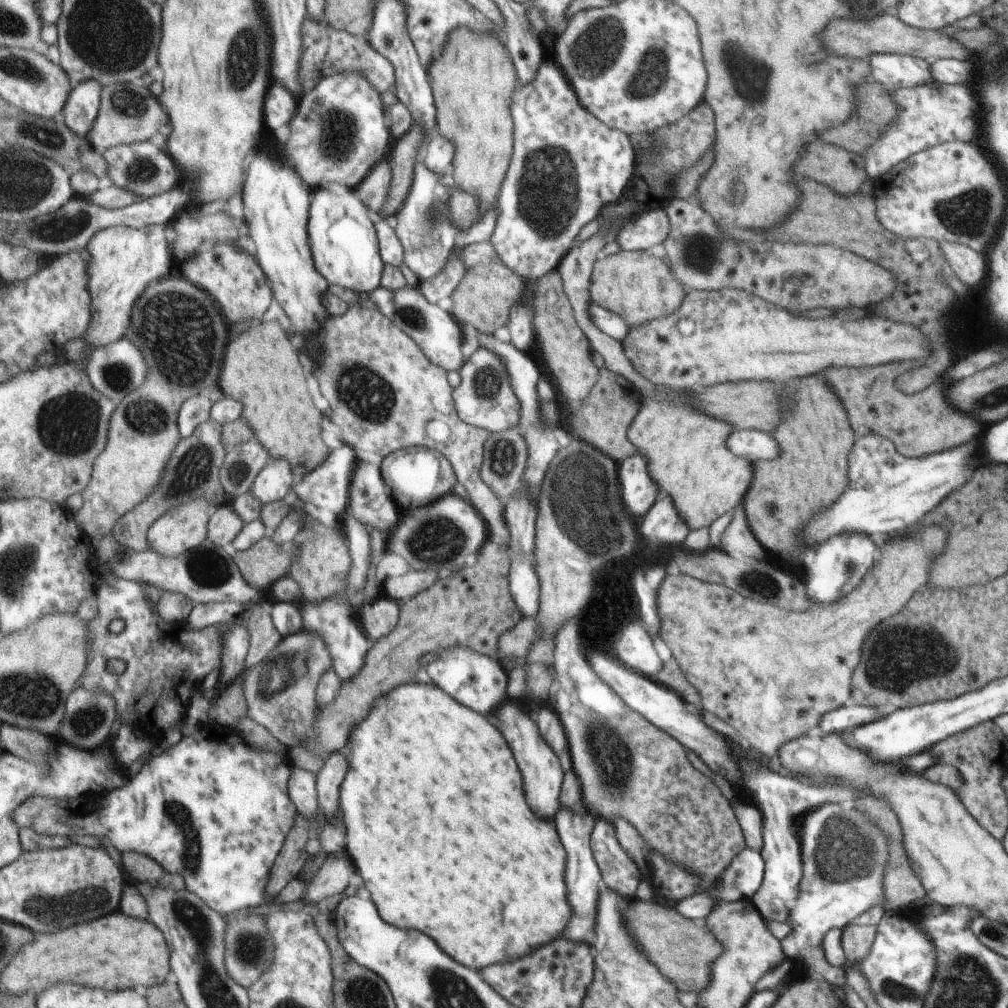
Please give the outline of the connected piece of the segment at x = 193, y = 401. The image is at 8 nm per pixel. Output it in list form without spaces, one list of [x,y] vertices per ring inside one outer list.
[[[207,393],[193,396],[184,403],[179,423],[184,437],[192,436],[202,424],[213,419],[214,404]]]

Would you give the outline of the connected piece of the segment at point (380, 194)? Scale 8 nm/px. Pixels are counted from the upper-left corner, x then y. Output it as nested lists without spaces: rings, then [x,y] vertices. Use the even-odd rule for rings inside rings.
[[[382,159],[369,176],[356,187],[357,195],[374,216],[385,204],[385,198],[389,194],[390,180],[393,180],[392,175],[388,160]]]

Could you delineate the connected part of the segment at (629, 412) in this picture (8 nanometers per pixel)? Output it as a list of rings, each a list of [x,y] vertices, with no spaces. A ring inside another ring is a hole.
[[[604,366],[600,370],[597,384],[584,400],[584,408],[574,412],[570,422],[580,439],[590,442],[590,445],[596,446],[599,451],[606,452],[610,458],[618,458],[618,462],[622,462],[639,452],[638,446],[630,441],[628,432],[641,410],[642,403],[640,390],[633,388],[627,381],[622,380],[620,374]]]

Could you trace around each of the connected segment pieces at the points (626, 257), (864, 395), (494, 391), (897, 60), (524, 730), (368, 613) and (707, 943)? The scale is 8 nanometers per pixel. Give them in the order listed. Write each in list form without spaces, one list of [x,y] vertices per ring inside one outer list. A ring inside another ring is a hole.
[[[619,251],[608,256],[599,254],[593,266],[589,293],[592,302],[622,317],[630,330],[657,318],[669,317],[684,302],[684,288],[676,282],[668,264],[648,251]]]
[[[921,361],[888,363],[876,367],[842,367],[826,370],[824,382],[838,392],[843,406],[850,411],[851,425],[860,436],[879,433],[887,435],[896,449],[906,457],[926,457],[964,445],[976,436],[982,436],[984,428],[972,415],[963,413],[949,399],[949,390],[955,382],[937,377],[925,389],[907,395],[895,385],[897,378],[924,366]]]
[[[480,347],[459,370],[460,385],[454,388],[453,398],[458,414],[470,425],[480,427],[493,434],[519,426],[522,406],[503,360],[486,347]]]
[[[884,53],[868,57],[873,80],[886,89],[907,89],[933,81],[931,62],[913,55]]]
[[[514,701],[503,702],[492,714],[496,716],[502,734],[506,734],[506,742],[510,742],[510,750],[514,750],[514,758],[518,758],[522,774],[526,774],[526,790],[530,790],[530,802],[534,802],[534,810],[538,810],[542,818],[554,818],[560,809],[560,784],[563,783],[559,756],[554,754],[553,748],[545,741],[537,722]]]
[[[379,599],[374,604],[362,604],[359,612],[362,615],[362,630],[366,636],[375,642],[390,634],[397,627],[400,604],[392,599]]]
[[[635,897],[635,901],[630,903],[627,909],[627,927],[647,957],[661,970],[666,979],[670,979],[671,983],[675,984],[678,990],[698,994],[711,984],[711,967],[725,952],[725,946],[705,924],[686,918],[678,912],[678,909],[666,907],[656,902],[655,899],[644,901]]]

